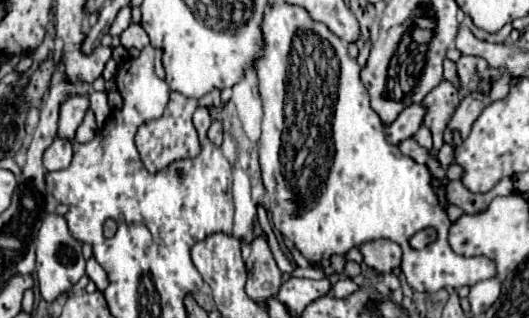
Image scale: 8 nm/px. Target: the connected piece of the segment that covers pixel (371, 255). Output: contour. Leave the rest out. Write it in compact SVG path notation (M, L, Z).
M378 239L378 241L364 243L360 251L364 255L366 265L382 273L392 273L402 263L402 249L398 243L390 239Z

